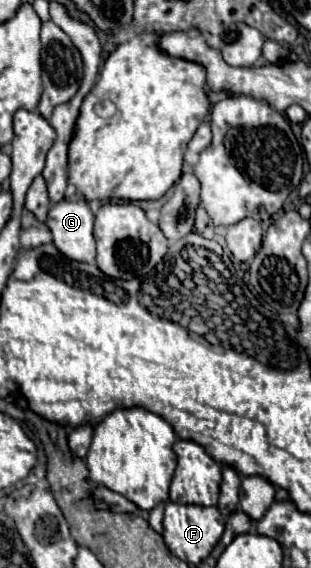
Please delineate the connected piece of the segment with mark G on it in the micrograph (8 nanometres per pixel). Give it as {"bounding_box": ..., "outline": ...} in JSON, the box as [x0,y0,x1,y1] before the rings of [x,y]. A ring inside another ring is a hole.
{"bounding_box":[47,200,95,262],"outline":[[[61,200],[53,204],[47,226],[59,252],[77,262],[95,262],[93,220],[93,212],[85,200]]]}

